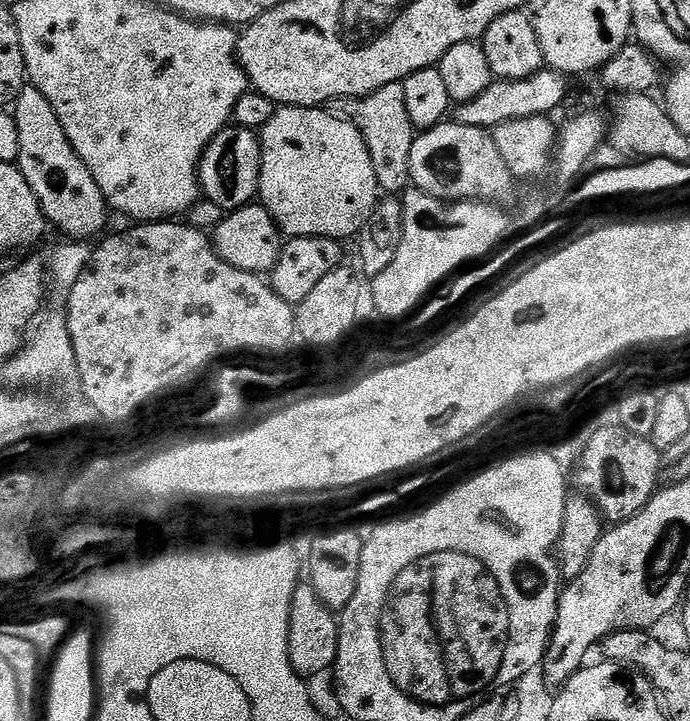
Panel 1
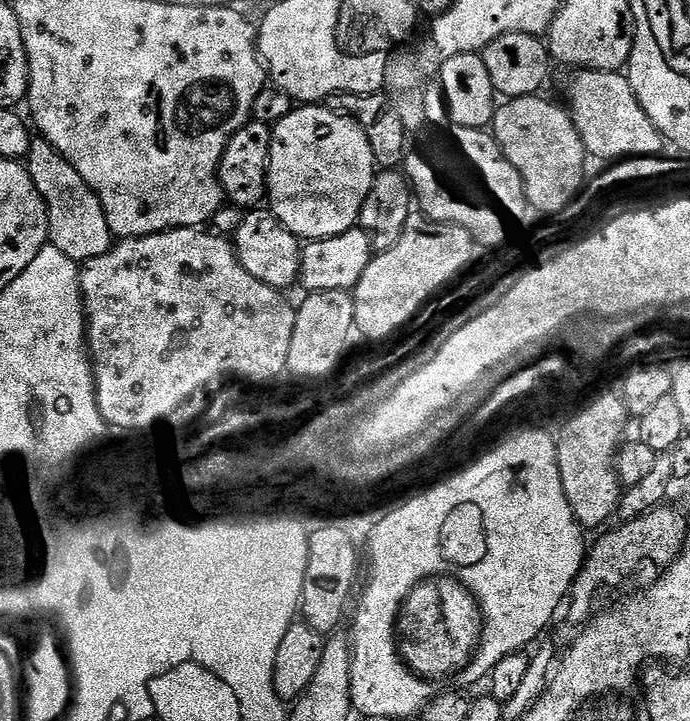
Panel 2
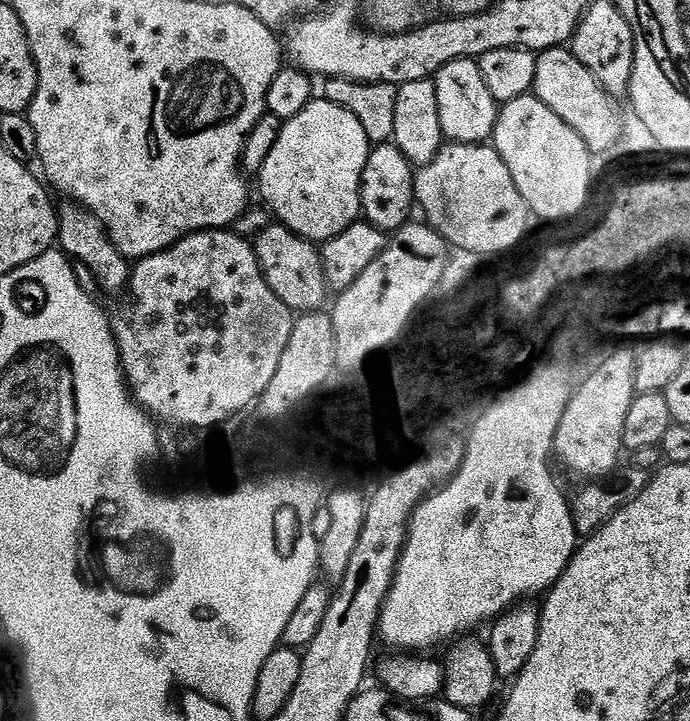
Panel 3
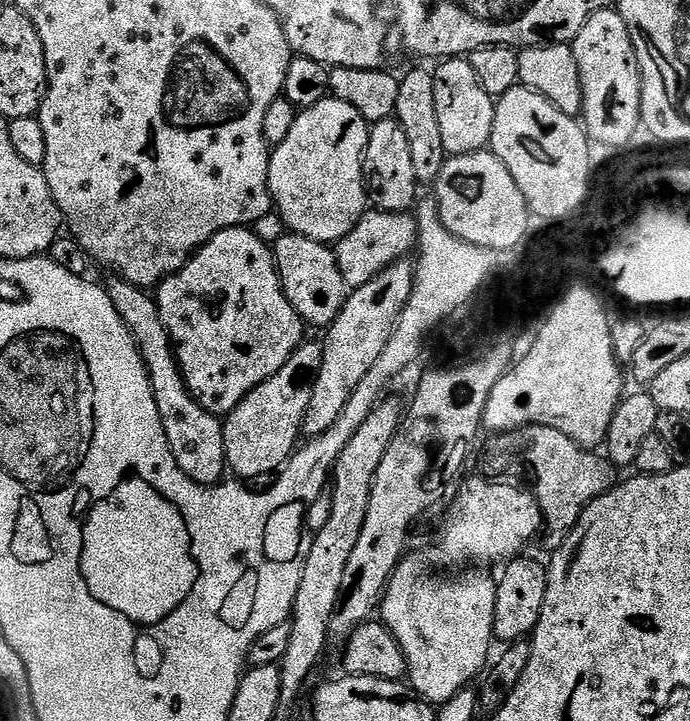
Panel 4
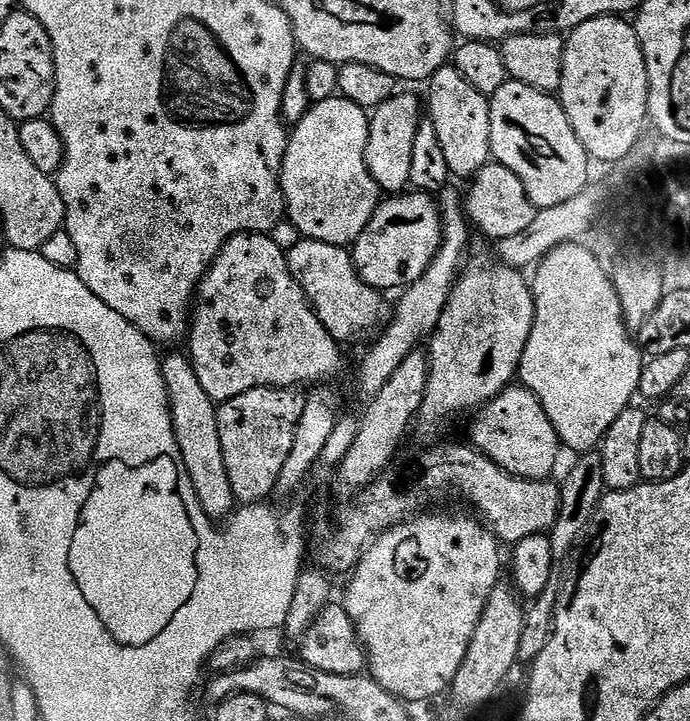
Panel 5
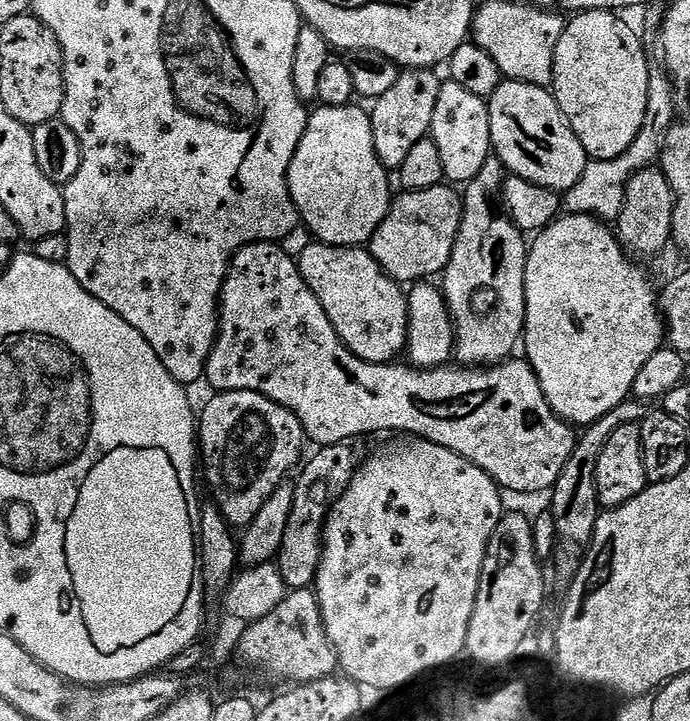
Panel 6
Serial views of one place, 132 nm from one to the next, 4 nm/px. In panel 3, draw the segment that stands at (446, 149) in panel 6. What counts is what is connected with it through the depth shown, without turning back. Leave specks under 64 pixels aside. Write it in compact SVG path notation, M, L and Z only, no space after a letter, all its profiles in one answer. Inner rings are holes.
M475 59L452 60L436 71L438 90L438 119L442 121L445 141L454 144L483 144L493 139L496 130L498 105L490 94L482 70Z

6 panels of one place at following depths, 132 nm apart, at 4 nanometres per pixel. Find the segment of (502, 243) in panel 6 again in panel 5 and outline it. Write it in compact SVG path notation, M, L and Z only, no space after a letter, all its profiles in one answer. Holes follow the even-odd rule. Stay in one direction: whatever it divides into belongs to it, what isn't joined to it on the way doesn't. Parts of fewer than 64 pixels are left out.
M480 264L477 268L469 267L461 275L446 302L446 310L442 310L436 331L430 337L432 352L427 353L428 385L418 417L419 423L424 423L428 428L436 428L443 420L460 416L463 412L475 413L517 379L522 354L534 326L536 303L523 271L507 266L499 267Z

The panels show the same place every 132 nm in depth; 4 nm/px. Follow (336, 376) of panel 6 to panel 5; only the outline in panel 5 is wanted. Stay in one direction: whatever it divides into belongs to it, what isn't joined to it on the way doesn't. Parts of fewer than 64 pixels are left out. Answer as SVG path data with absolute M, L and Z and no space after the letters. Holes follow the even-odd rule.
M242 232L238 236L231 236L222 246L222 250L216 255L216 261L212 267L204 273L200 279L200 286L196 290L194 297L194 307L190 312L190 331L186 336L187 355L190 357L194 370L198 374L198 382L202 382L202 390L210 394L210 398L217 402L223 402L234 398L238 394L246 394L246 390L251 388L296 388L304 386L300 384L312 384L310 386L320 386L323 380L328 380L340 368L340 348L341 345L322 326L322 322L316 316L316 311L309 304L302 286L290 274L288 257L285 252L272 241L271 235L259 232ZM523 386L505 388L479 409L471 420L471 447L494 461L503 472L527 480L544 480L553 475L551 472L555 470L556 459L560 456L562 438L530 389Z

